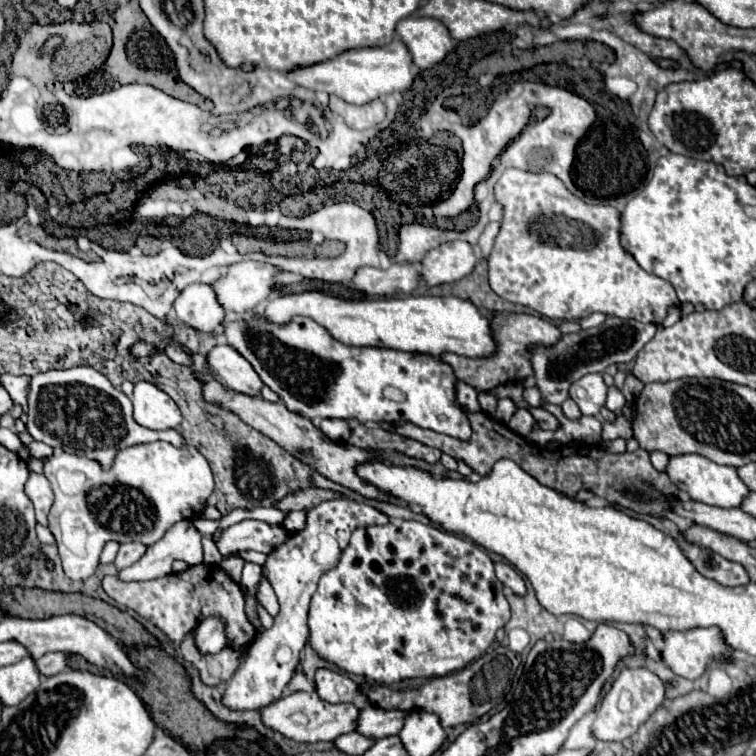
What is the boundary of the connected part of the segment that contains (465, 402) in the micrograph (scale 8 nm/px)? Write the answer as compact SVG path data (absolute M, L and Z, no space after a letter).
M456 380L454 388L456 388L458 404L460 404L462 408L466 408L466 410L470 410L470 412L478 412L478 410L480 410L480 406L478 406L478 398L476 398L478 394L476 394L476 390L474 390L472 386L466 386L466 382Z

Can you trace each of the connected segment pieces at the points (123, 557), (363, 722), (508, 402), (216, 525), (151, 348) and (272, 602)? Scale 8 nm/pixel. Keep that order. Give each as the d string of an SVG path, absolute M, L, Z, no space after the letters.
M130 542L130 544L120 544L118 556L114 560L114 564L118 566L118 570L132 566L134 562L138 562L138 558L142 558L142 554L146 552L146 546L142 546L142 542Z
M368 706L366 710L360 712L360 718L358 718L358 728L356 732L368 736L368 738L384 738L384 736L392 736L392 734L398 734L398 730L402 730L402 722L412 714L406 712L406 710L398 710L398 708L392 708L392 710L384 710L384 708L378 708L378 706Z
M500 398L498 400L498 410L496 410L496 420L498 422L508 422L514 412L514 402L512 398Z
M196 518L196 520L194 520L194 524L196 524L196 528L198 528L204 536L212 536L216 530L220 530L220 528L224 526L224 520L220 520L220 522L212 522L212 520Z
M134 342L134 346L130 348L130 354L134 358L148 358L148 356L154 356L158 352L158 348L150 342Z
M266 578L260 580L258 588L256 588L256 600L268 610L270 616L276 616L278 614L278 600L276 600L276 594L270 586L270 582L266 582Z

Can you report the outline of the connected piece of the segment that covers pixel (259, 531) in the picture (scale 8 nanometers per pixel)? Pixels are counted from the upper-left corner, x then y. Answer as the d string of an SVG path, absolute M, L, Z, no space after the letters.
M242 520L240 524L222 530L222 536L216 542L216 546L224 556L236 550L256 550L270 554L282 542L286 542L286 538L290 538L290 532L282 524Z

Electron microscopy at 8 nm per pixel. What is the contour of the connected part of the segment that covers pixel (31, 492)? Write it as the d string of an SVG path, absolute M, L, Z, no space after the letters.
M32 472L26 486L26 496L32 500L34 504L34 510L36 510L36 522L42 524L42 526L48 526L48 512L50 512L50 506L54 502L54 494L52 494L52 488L50 488L50 482L46 480L44 474L36 474Z

